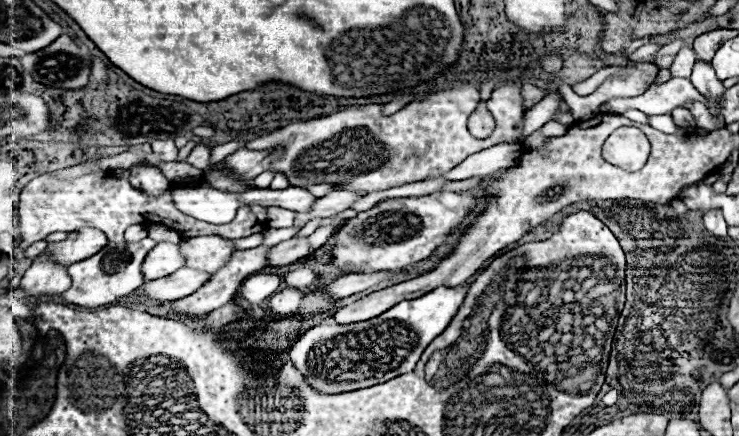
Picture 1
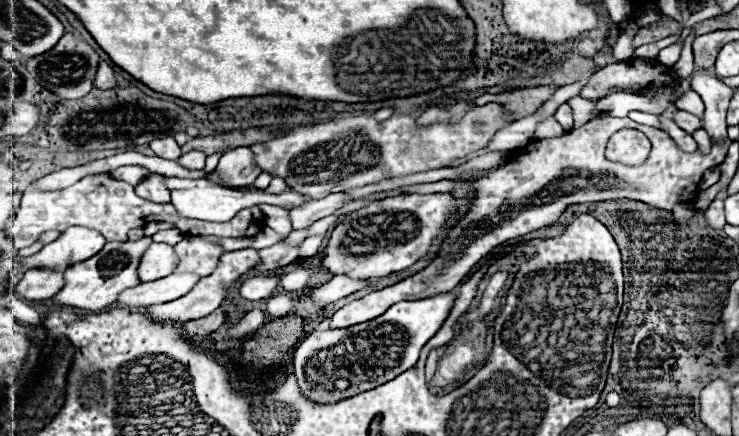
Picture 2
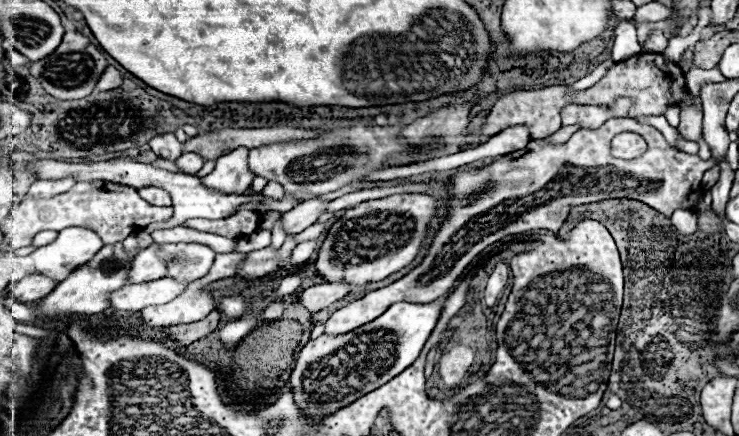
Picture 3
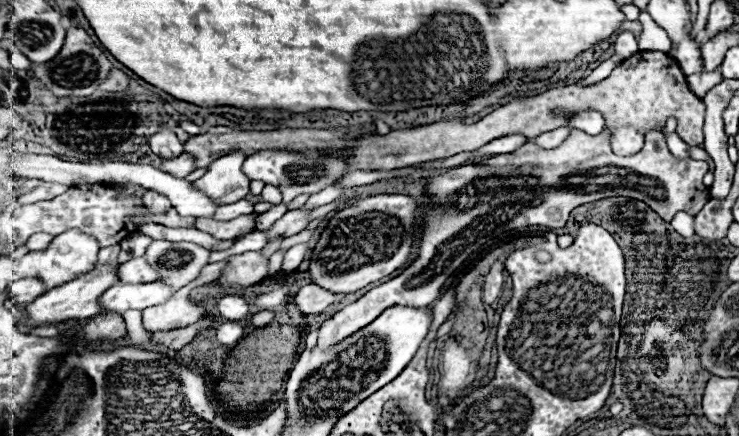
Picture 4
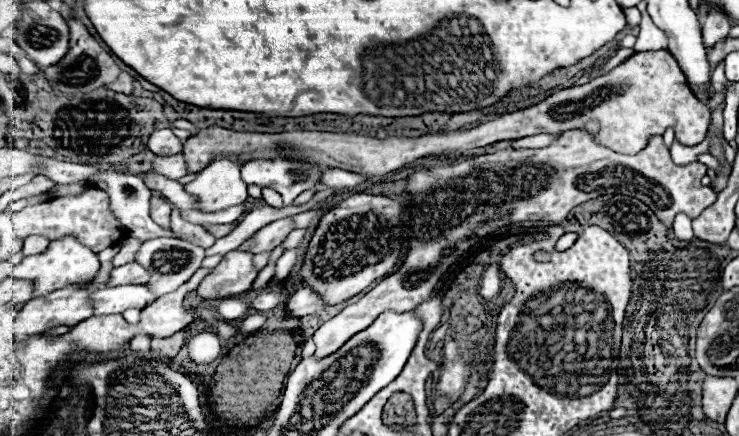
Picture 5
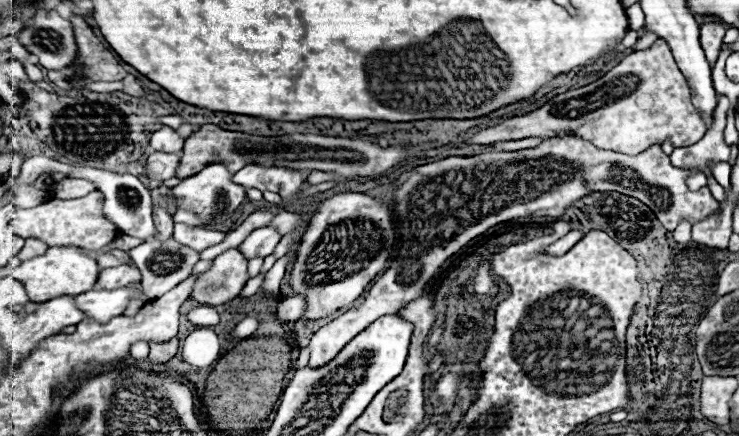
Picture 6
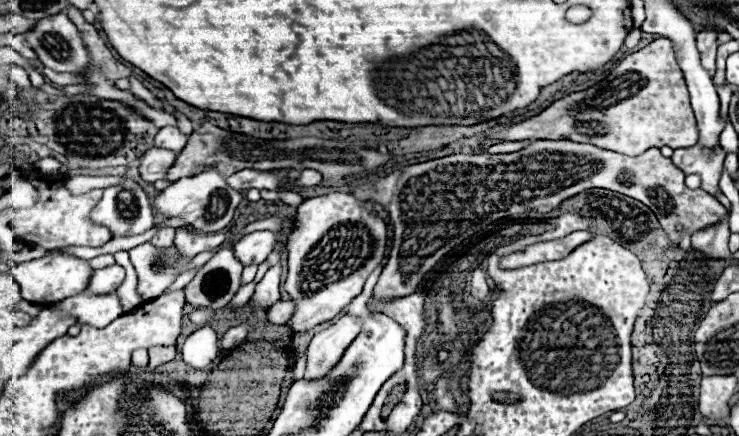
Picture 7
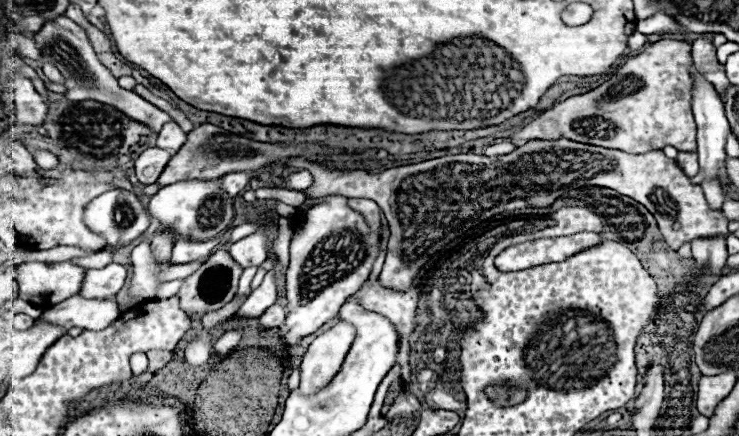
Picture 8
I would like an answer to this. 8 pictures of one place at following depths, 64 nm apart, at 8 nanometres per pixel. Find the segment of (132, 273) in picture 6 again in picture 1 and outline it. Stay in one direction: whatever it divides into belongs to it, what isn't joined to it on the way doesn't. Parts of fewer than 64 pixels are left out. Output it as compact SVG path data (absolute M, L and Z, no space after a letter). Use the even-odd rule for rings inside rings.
M158 242L156 248L152 248L152 252L148 252L148 256L144 260L142 274L144 274L144 280L150 282L154 278L172 274L182 266L184 266L184 258L180 256L178 244Z

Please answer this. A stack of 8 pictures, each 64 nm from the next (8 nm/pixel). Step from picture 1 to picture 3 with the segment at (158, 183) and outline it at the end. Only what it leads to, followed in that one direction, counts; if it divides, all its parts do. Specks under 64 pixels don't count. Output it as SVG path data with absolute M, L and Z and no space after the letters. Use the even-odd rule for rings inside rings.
M156 186L140 188L138 194L140 194L148 204L156 204L156 206L170 206L170 204L172 204L168 192L164 192L162 188L156 188Z

